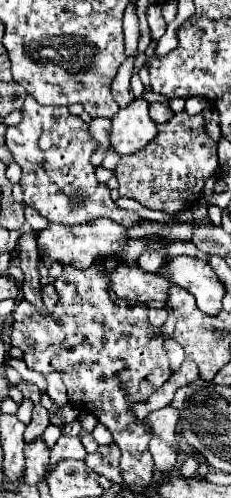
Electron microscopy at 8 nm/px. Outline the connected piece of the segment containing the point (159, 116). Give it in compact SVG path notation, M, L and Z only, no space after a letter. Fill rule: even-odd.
M153 102L153 104L149 106L149 116L151 116L151 120L153 120L153 122L163 124L163 122L171 120L173 112L169 110L169 106L167 106L165 102Z

